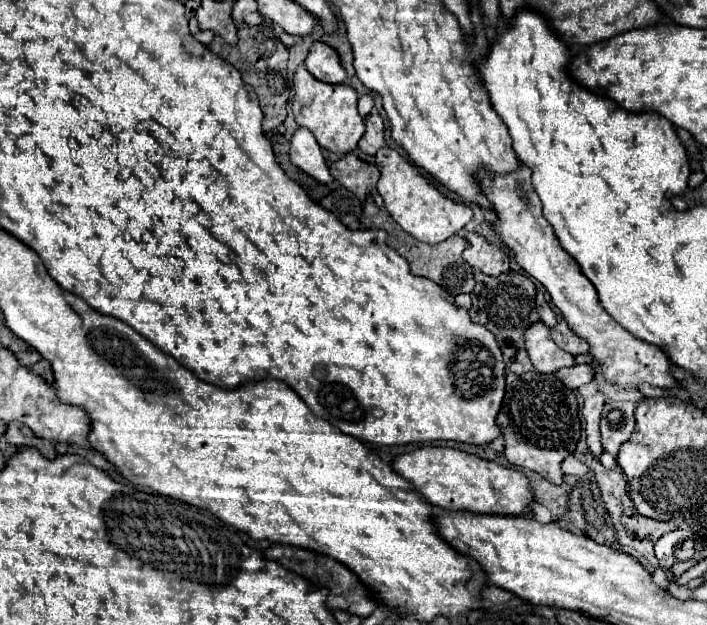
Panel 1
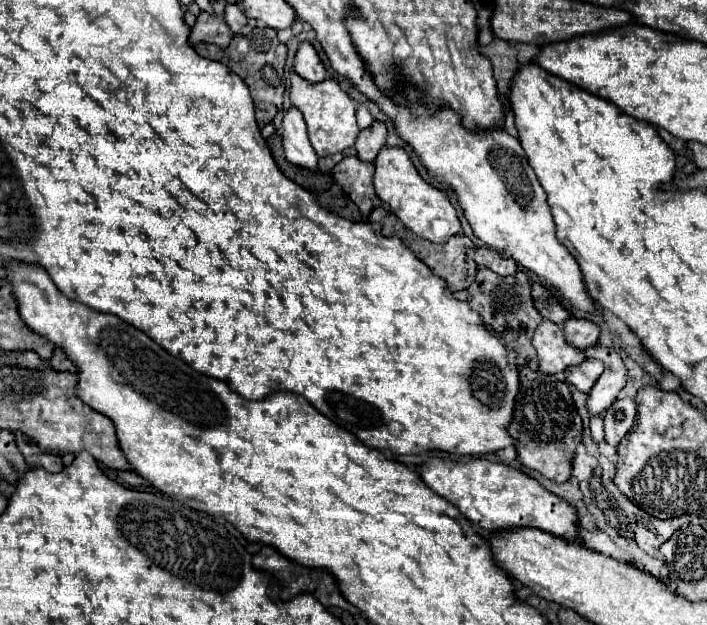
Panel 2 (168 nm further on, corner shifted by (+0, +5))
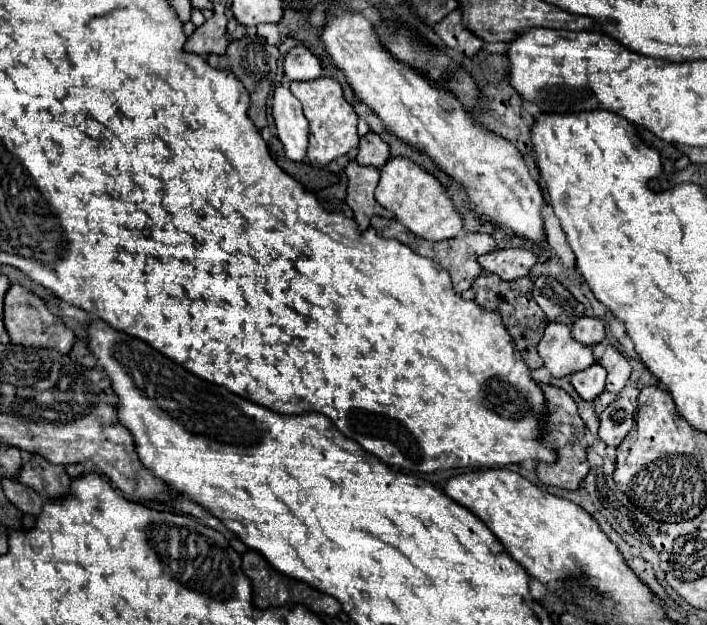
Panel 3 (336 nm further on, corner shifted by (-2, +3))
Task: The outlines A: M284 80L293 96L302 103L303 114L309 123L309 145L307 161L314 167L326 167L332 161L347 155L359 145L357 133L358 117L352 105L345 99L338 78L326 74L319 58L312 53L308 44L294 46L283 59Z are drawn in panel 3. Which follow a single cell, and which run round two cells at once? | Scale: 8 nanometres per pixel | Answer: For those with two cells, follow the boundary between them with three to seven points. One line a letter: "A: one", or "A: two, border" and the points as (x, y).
A: two, border (324, 72), (313, 79), (303, 81), (291, 80), (288, 82)

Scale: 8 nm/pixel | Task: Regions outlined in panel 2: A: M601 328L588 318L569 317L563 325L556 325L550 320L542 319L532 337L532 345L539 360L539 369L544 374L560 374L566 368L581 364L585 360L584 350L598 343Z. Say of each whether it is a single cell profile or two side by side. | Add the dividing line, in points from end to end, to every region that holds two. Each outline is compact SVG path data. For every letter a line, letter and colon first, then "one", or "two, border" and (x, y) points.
A: two, border (563, 325), (564, 338), (571, 345), (583, 351)

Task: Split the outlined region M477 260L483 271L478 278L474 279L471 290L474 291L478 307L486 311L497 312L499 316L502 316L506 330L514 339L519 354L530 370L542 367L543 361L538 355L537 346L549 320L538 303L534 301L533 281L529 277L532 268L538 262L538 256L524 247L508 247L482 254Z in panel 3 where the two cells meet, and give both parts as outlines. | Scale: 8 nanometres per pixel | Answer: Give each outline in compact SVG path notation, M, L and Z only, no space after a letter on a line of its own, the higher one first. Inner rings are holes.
M508 247L482 254L477 260L483 271L496 274L502 280L512 281L529 277L538 262L538 256L524 247Z
M482 271L478 278L474 279L473 290L475 302L478 307L490 312L497 312L502 316L502 321L511 338L514 339L516 348L521 354L530 370L536 370L543 365L542 358L538 355L537 346L544 335L549 320L538 303L533 298L533 281L531 277L518 278L512 281L502 280L498 275Z

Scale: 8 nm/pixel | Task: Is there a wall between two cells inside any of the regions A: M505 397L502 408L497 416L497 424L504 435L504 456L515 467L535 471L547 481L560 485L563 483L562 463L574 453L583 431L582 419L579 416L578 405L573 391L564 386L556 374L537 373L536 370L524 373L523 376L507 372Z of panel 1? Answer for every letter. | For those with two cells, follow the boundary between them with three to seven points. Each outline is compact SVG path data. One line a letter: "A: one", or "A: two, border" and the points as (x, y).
A: one

